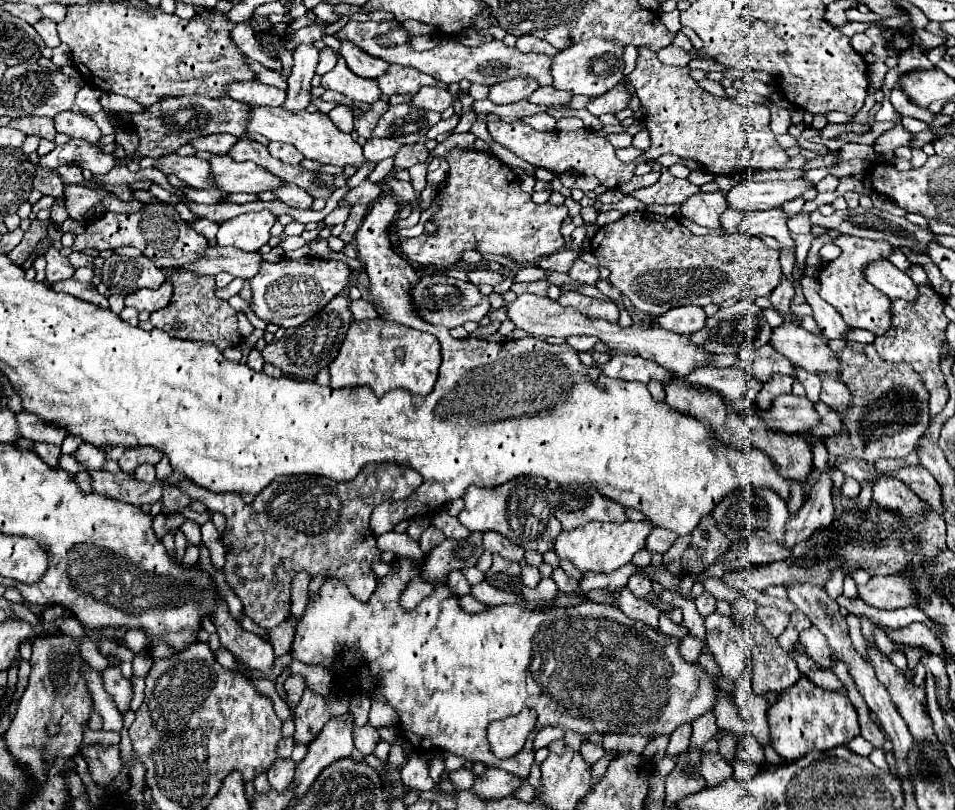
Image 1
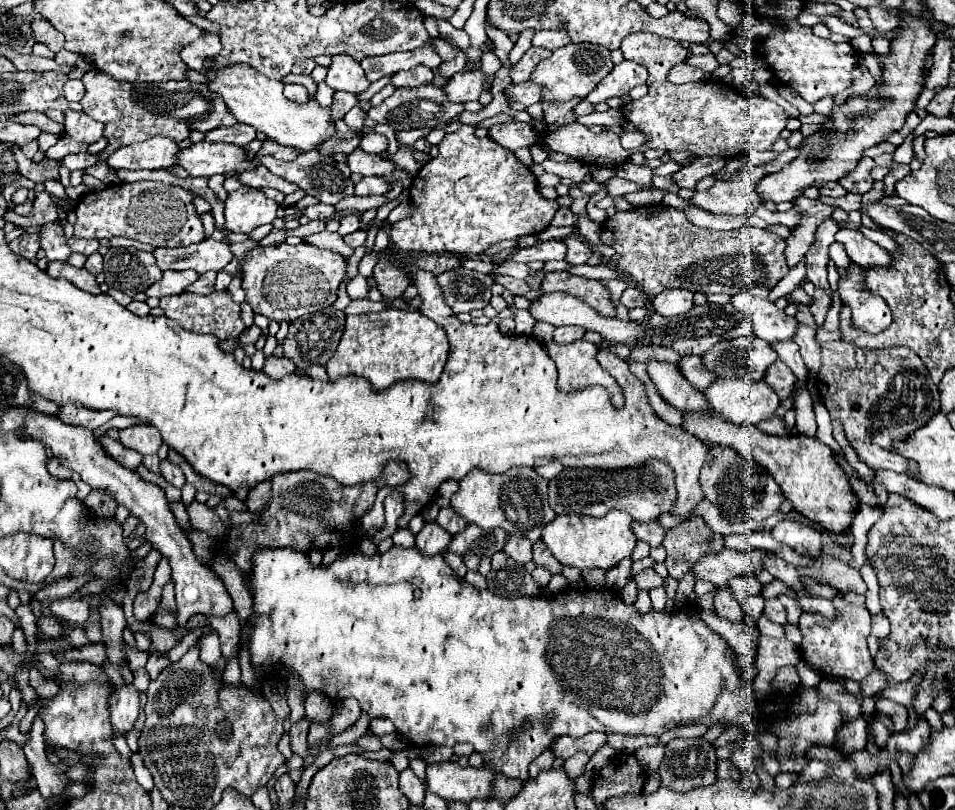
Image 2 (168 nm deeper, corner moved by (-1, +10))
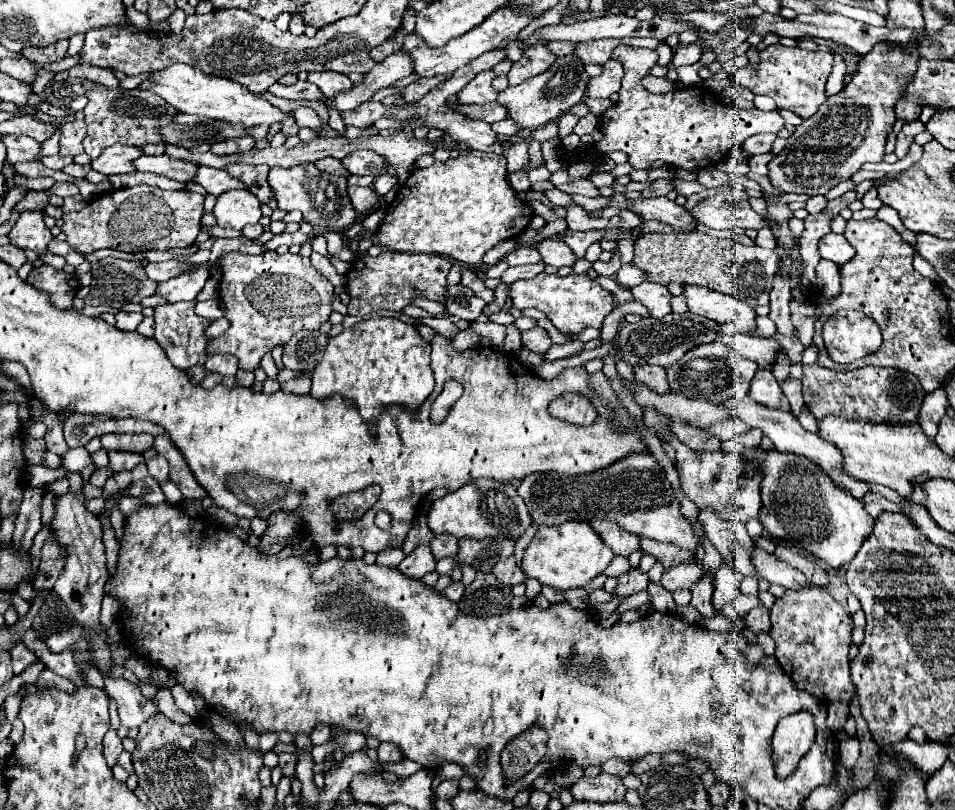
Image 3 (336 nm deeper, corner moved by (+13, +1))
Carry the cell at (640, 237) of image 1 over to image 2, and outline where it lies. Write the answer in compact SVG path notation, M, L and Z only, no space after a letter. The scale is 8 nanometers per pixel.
M652 204L652 206L640 206L628 212L616 212L612 218L606 218L602 224L600 242L610 246L618 254L616 268L630 276L648 296L656 296L658 292L666 288L686 288L690 292L702 292L702 294L734 294L734 292L746 292L754 288L764 288L764 298L768 290L788 274L788 266L784 260L784 248L786 242L768 230L760 230L754 226L744 226L730 232L718 232L718 230L706 230L696 228L686 220L686 214L668 208L664 204Z

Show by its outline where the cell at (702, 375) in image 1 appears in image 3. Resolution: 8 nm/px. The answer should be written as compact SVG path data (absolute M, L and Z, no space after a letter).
M652 365L634 367L634 379L648 385L656 393L668 393L670 391L668 381L666 381L666 371L662 367L652 367Z

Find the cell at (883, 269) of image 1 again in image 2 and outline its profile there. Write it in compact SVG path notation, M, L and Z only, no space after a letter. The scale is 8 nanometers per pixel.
M840 228L836 234L836 240L846 246L846 252L850 260L854 260L858 266L870 270L870 268L882 268L892 264L892 256L888 250L880 248L876 242L868 240L862 232L858 230L846 230Z

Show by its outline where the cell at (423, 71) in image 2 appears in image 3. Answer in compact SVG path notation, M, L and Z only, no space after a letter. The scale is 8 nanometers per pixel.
M440 75L440 77L424 77L424 79L420 79L420 81L412 83L412 85L408 85L402 97L404 97L406 103L416 103L416 101L420 101L420 97L428 95L436 85L444 83L446 79L448 79L446 75Z

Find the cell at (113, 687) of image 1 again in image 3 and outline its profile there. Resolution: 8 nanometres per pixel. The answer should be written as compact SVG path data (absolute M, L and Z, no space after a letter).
M110 729L104 737L104 757L106 757L106 763L108 767L114 767L118 763L118 755L122 753L122 743L120 743L120 737L116 735L114 729Z

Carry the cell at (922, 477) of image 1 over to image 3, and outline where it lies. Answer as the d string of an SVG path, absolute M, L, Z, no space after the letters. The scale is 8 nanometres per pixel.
M730 397L730 399L722 401L722 405L728 409L730 417L736 417L736 419L744 421L744 423L750 425L750 427L758 427L758 429L762 429L762 433L764 433L764 435L766 435L766 437L776 445L778 451L796 453L796 455L804 455L804 457L812 459L816 465L820 465L820 467L822 467L822 469L832 477L834 483L842 485L848 493L856 495L858 499L862 499L862 497L868 493L868 485L864 485L862 481L856 481L856 479L852 479L852 477L848 477L848 475L844 475L844 473L840 473L840 461L842 461L840 451L838 451L836 447L832 447L830 443L820 441L820 437L816 437L814 433L802 429L800 423L798 423L798 419L796 419L792 413L778 411L778 409L768 409L768 407L764 407L764 405L756 403L756 401L752 401L750 397L744 397L744 399L740 399L740 401L736 401L734 397Z

